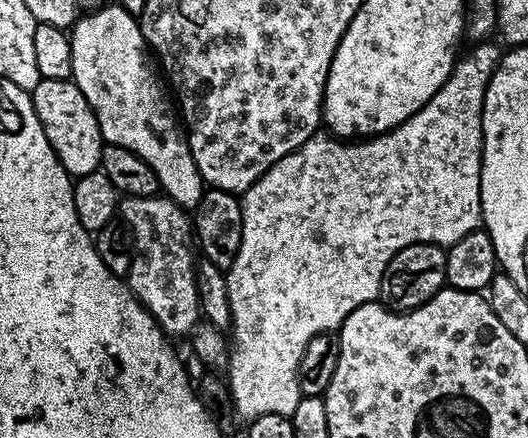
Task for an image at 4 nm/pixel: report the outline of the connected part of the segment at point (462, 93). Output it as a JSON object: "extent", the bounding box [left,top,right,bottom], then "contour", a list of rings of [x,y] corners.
{"extent":[225,60,498,422],"contour":[[[459,60],[449,79],[416,111],[416,115],[409,117],[394,129],[380,133],[377,137],[365,139],[339,139],[319,131],[309,137],[296,151],[284,155],[252,187],[241,194],[242,203],[242,242],[240,251],[230,269],[225,270],[226,286],[228,287],[228,303],[232,307],[232,348],[229,350],[230,367],[228,370],[228,384],[230,397],[239,418],[251,422],[260,415],[284,415],[289,417],[296,411],[296,403],[302,397],[298,382],[298,368],[300,355],[304,355],[304,347],[308,347],[311,339],[316,339],[318,333],[333,333],[341,329],[344,319],[369,301],[378,301],[380,283],[384,279],[384,271],[396,255],[396,251],[404,251],[404,247],[412,247],[412,243],[432,243],[449,247],[456,244],[464,235],[482,225],[482,204],[480,203],[480,171],[482,170],[482,112],[484,111],[484,95],[488,91],[488,83],[498,66],[497,60],[465,61]]]}

